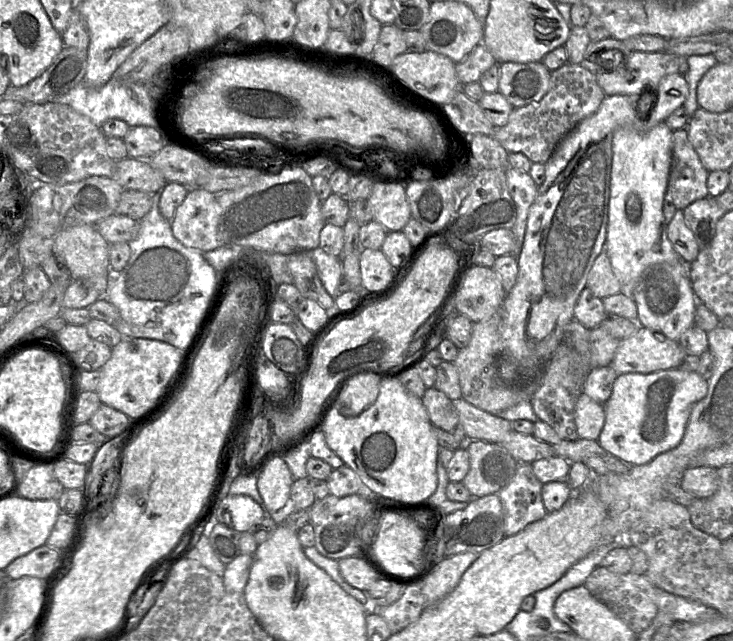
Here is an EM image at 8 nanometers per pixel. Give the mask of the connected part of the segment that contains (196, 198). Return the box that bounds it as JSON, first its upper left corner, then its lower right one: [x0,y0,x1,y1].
[170,188,221,253]

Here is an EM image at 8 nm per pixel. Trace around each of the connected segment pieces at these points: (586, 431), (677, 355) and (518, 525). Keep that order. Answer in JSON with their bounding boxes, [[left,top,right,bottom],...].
[[575,393,604,440],[610,327,686,375],[498,463,546,537]]

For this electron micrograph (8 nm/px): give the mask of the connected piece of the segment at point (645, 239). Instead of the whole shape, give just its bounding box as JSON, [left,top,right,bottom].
[604,121,680,297]

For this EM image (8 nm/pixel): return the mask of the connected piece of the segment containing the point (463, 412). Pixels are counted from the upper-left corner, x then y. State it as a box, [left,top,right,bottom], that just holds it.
[453,398,512,444]

